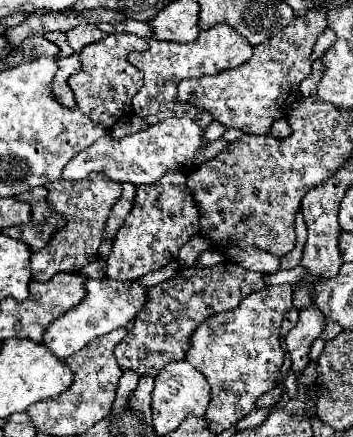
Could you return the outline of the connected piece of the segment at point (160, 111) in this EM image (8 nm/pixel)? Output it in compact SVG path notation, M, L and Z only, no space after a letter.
M218 24L210 30L200 32L200 36L190 44L150 40L150 48L146 52L130 52L128 54L130 64L138 66L144 72L144 86L132 100L134 116L146 120L148 124L156 124L166 118L180 116L180 118L192 118L194 122L198 122L200 128L206 128L208 122L212 122L212 116L206 110L168 110L168 104L176 102L178 82L184 78L200 78L206 74L218 74L228 68L238 68L244 62L248 62L250 56L252 56L250 42L226 24Z

